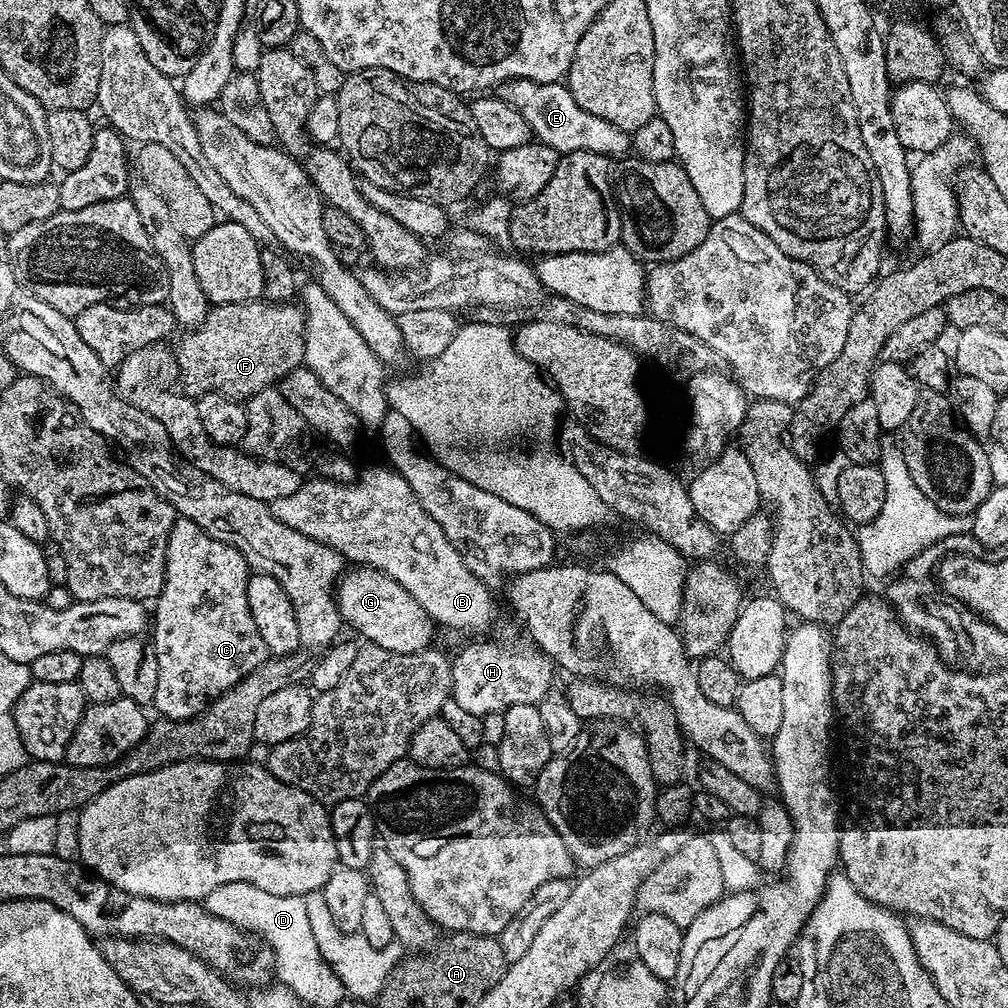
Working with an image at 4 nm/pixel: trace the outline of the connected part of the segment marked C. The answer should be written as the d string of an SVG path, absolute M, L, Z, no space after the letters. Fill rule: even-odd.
M178 518L175 522L172 523L172 529L170 530L170 538L168 539L168 545L166 546L166 566L165 566L165 584L162 586L161 594L154 601L155 607L158 606L160 609L157 610L156 616L154 612L154 619L150 624L150 637L152 636L152 640L150 639L150 651L152 651L156 655L156 661L158 662L158 690L156 691L156 699L154 701L154 708L157 708L159 715L164 717L167 720L188 720L192 716L196 716L198 713L204 711L205 708L208 707L209 704L212 703L213 700L217 700L217 698L226 690L230 690L235 684L237 684L242 677L246 674L250 674L253 672L257 666L264 663L265 660L269 659L270 653L268 651L268 647L262 642L262 634L258 634L258 626L254 626L254 618L250 614L250 606L246 602L246 586L248 585L248 577L250 575L250 569L248 563L246 562L246 558L242 558L242 554L238 550L234 550L234 546L226 546L222 542L218 542L214 538L210 538L210 534L206 534L202 531L200 527L194 522L190 522L189 520ZM168 600L180 600L176 604L176 612L172 608L164 608L168 604Z

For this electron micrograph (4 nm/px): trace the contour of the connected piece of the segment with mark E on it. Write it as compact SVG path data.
M507 80L499 85L498 96L510 106L514 106L514 110L518 110L522 118L526 118L526 122L532 128L533 137L539 143L550 146L557 154L590 150L609 158L629 155L629 133L582 110L582 106L574 102L570 90L563 83L543 84L533 80Z

